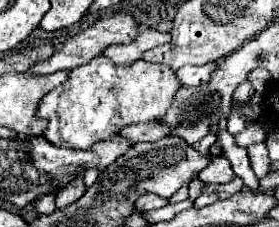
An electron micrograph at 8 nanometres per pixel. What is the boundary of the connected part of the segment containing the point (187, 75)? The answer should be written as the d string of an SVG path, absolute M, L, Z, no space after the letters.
M206 63L202 67L186 65L186 67L178 69L176 75L184 85L202 85L202 83L208 83L212 79L212 73L216 69L218 69L218 63Z

